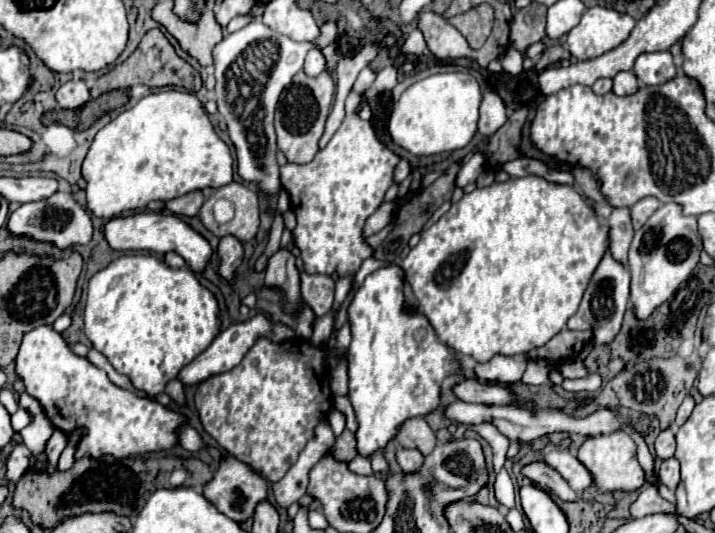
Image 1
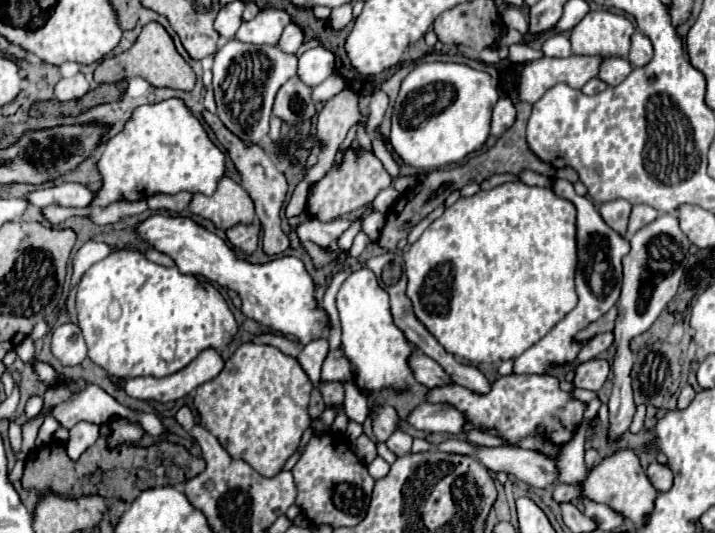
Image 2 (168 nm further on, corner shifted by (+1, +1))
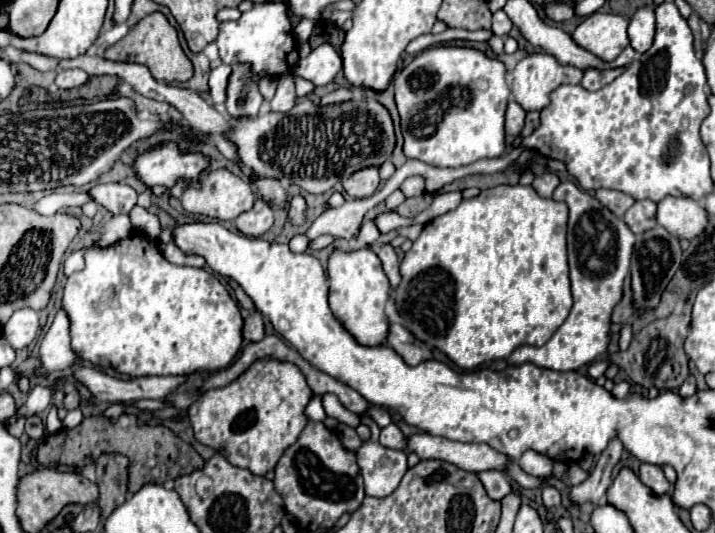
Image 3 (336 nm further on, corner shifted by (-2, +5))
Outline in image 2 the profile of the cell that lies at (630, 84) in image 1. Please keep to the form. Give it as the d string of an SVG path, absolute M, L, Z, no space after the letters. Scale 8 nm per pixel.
M604 57L600 63L600 71L598 77L602 81L606 81L608 85L618 85L620 81L624 81L624 77L628 77L628 73L632 71L632 65L628 59L624 57Z

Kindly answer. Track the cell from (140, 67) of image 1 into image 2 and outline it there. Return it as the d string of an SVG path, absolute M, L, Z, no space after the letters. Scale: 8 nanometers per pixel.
M160 23L144 25L142 33L138 35L138 39L128 51L114 55L114 57L104 57L94 71L94 81L96 83L116 83L120 79L130 79L136 75L144 77L154 87L172 87L172 89L182 89L182 91L192 91L196 83L196 75L192 67L176 51L172 37L166 33L166 29Z

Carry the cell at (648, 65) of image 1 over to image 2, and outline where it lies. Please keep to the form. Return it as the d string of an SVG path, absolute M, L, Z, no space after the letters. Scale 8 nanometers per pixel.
M636 31L630 41L632 41L632 47L630 47L630 53L628 53L628 61L634 67L646 65L652 59L652 43L650 43L650 39L642 31Z

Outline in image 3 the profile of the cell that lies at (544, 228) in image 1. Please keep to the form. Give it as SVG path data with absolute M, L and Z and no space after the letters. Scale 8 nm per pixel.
M497 185L493 189L481 191L473 199L467 199L467 201L463 199L457 209L435 217L431 223L427 223L423 227L423 233L419 235L419 239L413 241L413 247L405 253L405 257L401 261L401 285L395 291L395 295L391 295L391 297L395 297L397 309L403 317L403 325L417 339L437 347L455 365L459 365L463 369L473 369L489 359L505 359L521 345L537 345L537 347L545 345L551 339L551 335L555 333L555 329L559 329L559 325L567 319L567 313L571 311L571 305L573 305L569 265L567 265L567 241L565 241L567 217L569 217L567 203L541 197L541 195L537 195L537 191L531 185L527 185L527 187L525 185Z

